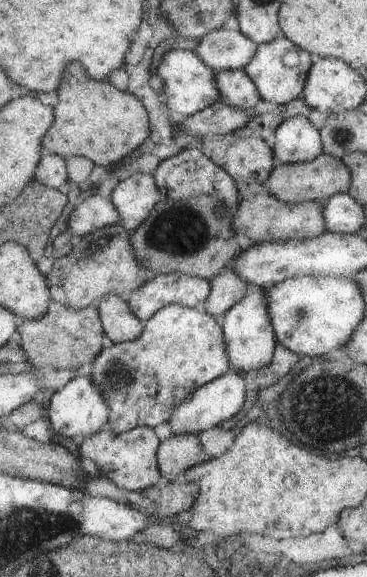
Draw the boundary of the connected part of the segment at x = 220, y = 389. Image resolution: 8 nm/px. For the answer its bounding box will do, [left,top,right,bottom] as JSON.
[167,371,247,436]

